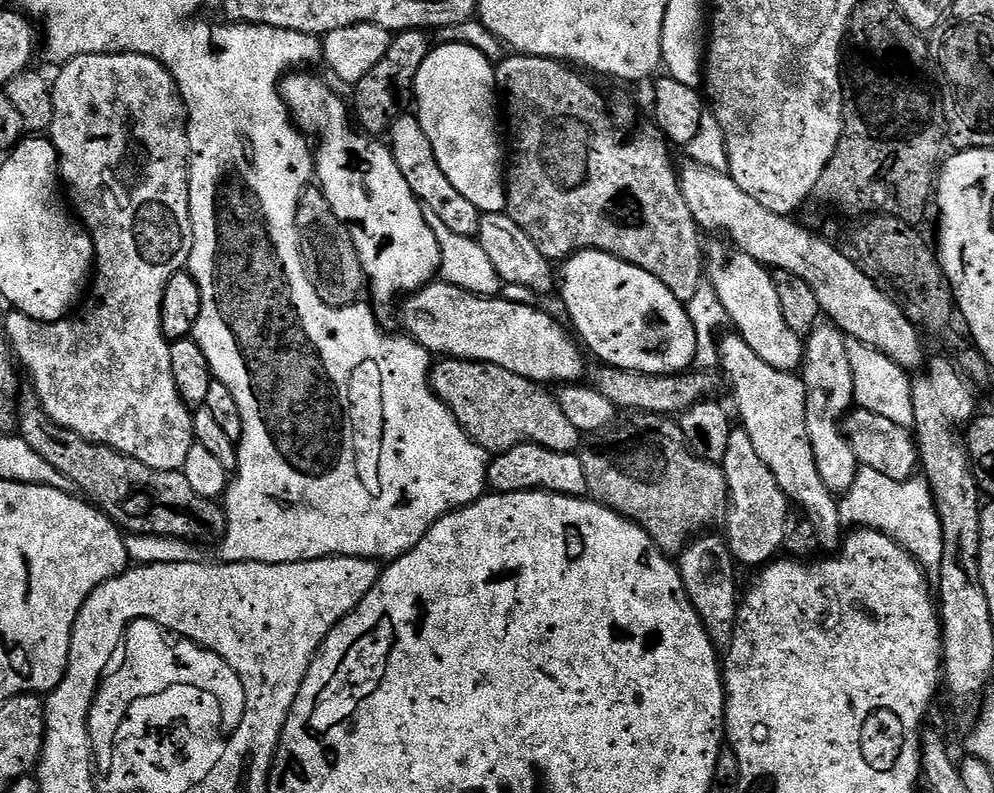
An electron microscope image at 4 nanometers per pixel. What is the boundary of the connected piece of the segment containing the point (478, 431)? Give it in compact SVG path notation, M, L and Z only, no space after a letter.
M444 358L433 367L430 377L436 397L451 410L454 418L466 430L468 437L489 454L499 454L519 444L546 446L546 450L576 452L582 444L582 434L562 414L562 406L547 387L510 374L502 366L483 364L480 360Z

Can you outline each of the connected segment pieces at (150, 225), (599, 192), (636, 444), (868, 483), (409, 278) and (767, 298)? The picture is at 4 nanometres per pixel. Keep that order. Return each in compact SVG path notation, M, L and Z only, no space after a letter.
M136 52L79 56L69 60L57 72L60 73L57 74L56 80L54 76L52 84L54 118L50 139L56 148L56 157L60 160L59 179L63 187L64 184L68 187L68 196L73 204L71 207L74 212L76 207L75 215L79 223L88 229L88 234L92 237L92 245L96 251L94 279L90 284L90 295L71 318L59 320L53 324L43 324L32 320L26 314L12 310L2 324L2 330L8 335L8 342L12 346L15 359L22 365L23 371L24 368L28 371L28 376L36 387L33 388L35 396L40 399L41 406L55 424L74 430L74 434L78 434L83 440L92 440L95 444L126 454L142 462L142 466L150 466L154 470L179 472L183 469L186 454L190 454L194 443L192 434L194 412L178 394L178 386L174 386L174 370L170 366L170 343L162 334L162 294L166 294L166 282L170 282L172 275L175 272L185 271L192 253L192 219L188 197L188 105L184 103L182 94L174 78L166 70L166 66L162 66L154 58L140 56Z
M512 54L501 59L495 65L496 86L508 95L508 116L512 119L512 124L516 127L516 149L511 149L510 159L506 164L506 191L508 194L507 216L514 222L518 222L520 229L527 234L530 242L542 250L542 254L550 262L563 262L569 256L575 256L578 252L605 252L622 262L630 262L646 274L654 274L674 298L682 302L687 302L698 294L706 280L706 268L704 272L704 252L700 249L700 235L702 229L697 224L694 214L690 214L690 206L686 206L686 198L682 198L680 189L680 177L677 169L672 169L672 160L668 157L669 145L658 135L655 127L649 126L637 140L632 140L629 144L623 144L616 137L617 129L614 127L613 117L610 115L610 104L604 101L604 96L588 80L583 80L579 76L579 71L573 70L567 63L558 60L548 60L545 56L526 56L523 54Z
M638 412L627 418L629 420L621 419L611 428L593 435L589 439L592 441L579 449L582 467L586 469L588 496L612 512L633 520L665 554L680 554L697 537L715 529L712 527L727 517L730 501L726 474L719 463L699 460L692 453L675 419L649 412Z
M861 467L854 486L839 501L840 518L857 529L872 528L896 540L916 558L925 573L939 573L942 566L942 522L932 497L932 487L923 478L895 481L878 474L878 470Z
M296 70L285 76L280 81L280 97L288 105L292 123L309 137L317 136L320 139L320 145L317 143L314 148L314 176L326 202L330 202L330 210L338 214L338 218L354 238L354 246L364 267L370 292L372 288L371 299L377 305L388 304L396 299L399 301L413 292L419 292L437 279L440 271L437 229L424 217L424 208L410 190L406 178L402 178L402 170L398 170L398 162L394 162L391 147L383 139L357 130L346 100L326 81L319 80L308 72L311 71Z
M737 251L735 255L722 261L710 272L711 287L716 289L731 327L736 327L733 329L754 350L754 354L774 369L783 372L797 371L803 365L805 341L791 330L783 317L776 283L772 281L772 272L744 252Z

